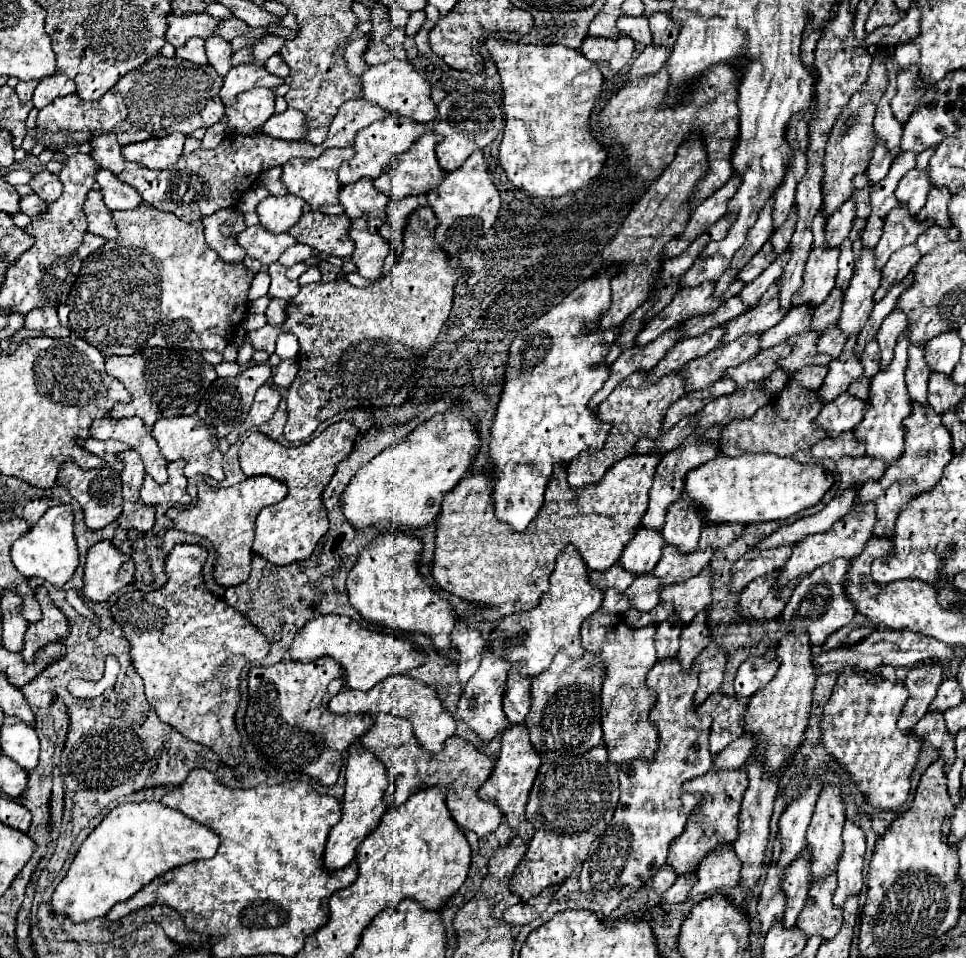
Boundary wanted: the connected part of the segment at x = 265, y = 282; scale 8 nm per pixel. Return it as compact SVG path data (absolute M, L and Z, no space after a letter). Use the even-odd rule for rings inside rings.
M260 271L260 273L254 277L252 287L250 287L250 293L248 293L250 301L266 295L266 293L268 293L268 287L270 287L270 275L268 275L266 271Z

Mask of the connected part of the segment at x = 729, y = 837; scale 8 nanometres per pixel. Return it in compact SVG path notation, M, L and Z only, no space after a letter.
M710 769L708 773L694 777L682 785L684 791L700 795L700 805L692 811L684 827L684 833L678 839L674 839L674 843L670 845L668 863L674 867L678 875L684 875L686 871L696 871L698 863L718 845L734 843L734 839L738 837L740 801L746 787L748 787L748 775L744 769L730 769L730 771Z

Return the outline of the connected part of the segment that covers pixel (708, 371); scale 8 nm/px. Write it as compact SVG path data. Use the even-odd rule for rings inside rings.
M760 333L758 335L742 335L736 341L730 341L726 345L718 345L708 355L692 359L682 373L688 377L686 389L702 389L710 383L718 381L726 369L738 367L740 363L748 361L750 357L758 355L762 351L760 347Z

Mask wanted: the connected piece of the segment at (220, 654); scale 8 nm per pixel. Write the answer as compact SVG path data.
M176 545L166 559L168 583L154 593L130 593L112 605L114 621L122 623L126 637L132 645L132 663L138 675L144 679L146 699L156 709L158 717L178 729L190 741L216 751L226 765L238 765L240 757L240 733L234 717L240 703L240 671L250 661L260 661L270 651L266 635L252 625L240 611L222 603L220 597L210 593L204 585L202 567L208 559L208 551L200 545Z

